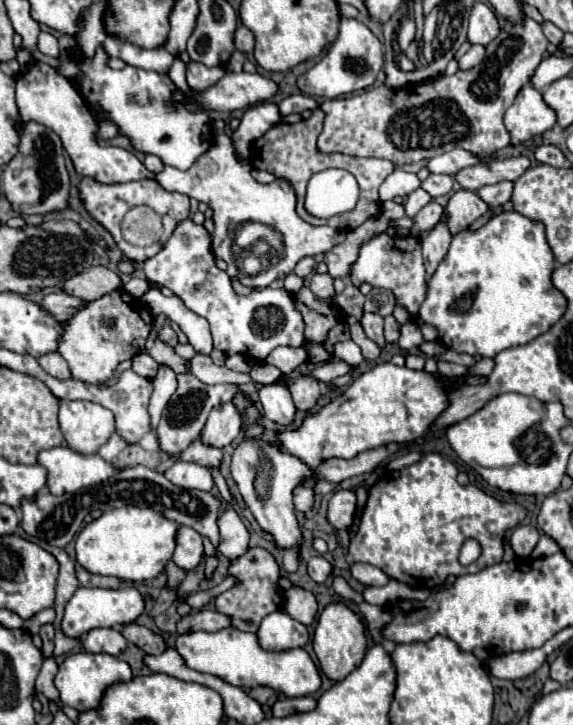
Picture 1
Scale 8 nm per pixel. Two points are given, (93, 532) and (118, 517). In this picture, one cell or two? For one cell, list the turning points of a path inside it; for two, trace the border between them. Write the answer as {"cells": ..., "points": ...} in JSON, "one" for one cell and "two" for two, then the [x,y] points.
{"cells":"one","points":[[105,524]]}

